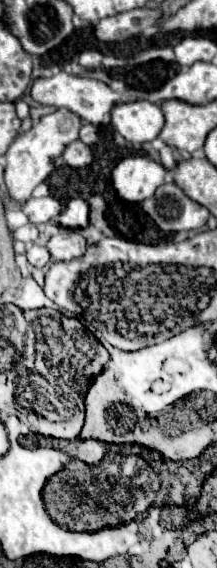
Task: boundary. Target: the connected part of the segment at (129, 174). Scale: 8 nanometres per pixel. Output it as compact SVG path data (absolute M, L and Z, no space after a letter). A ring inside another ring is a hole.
M131 155L117 163L111 173L113 189L119 199L127 203L141 203L149 199L163 183L167 169L147 155Z

